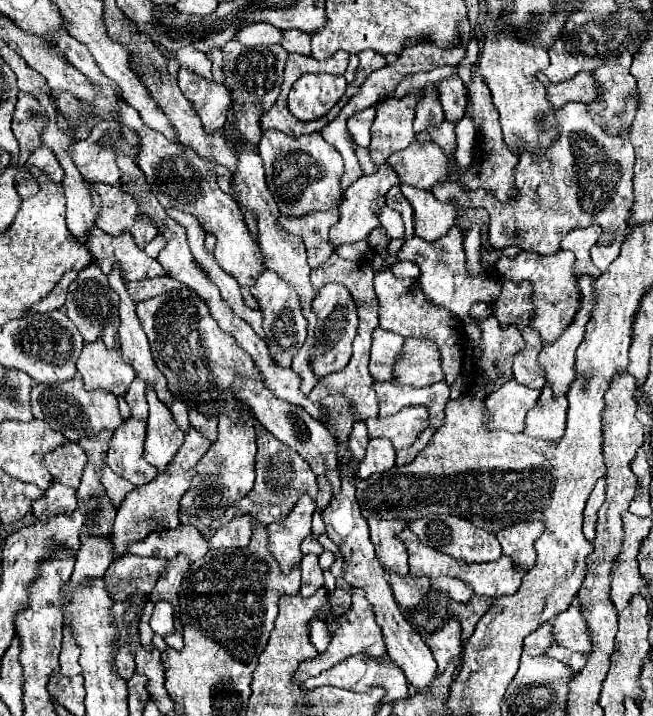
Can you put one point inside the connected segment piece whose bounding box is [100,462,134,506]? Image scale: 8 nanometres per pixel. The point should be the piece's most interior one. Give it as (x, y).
(117, 486)

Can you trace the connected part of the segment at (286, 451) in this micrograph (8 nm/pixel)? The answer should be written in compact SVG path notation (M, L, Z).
M258 424L258 454L256 454L256 484L252 488L250 494L246 494L242 500L234 502L234 506L230 506L226 510L224 516L220 519L220 523L224 524L230 521L234 516L242 516L242 514L254 514L254 518L260 524L270 524L270 522L278 522L282 520L298 502L298 498L302 494L310 494L316 496L318 494L318 482L316 482L316 474L310 470L308 462L304 462L304 458L300 458L300 454L294 454L294 450L290 450L288 446L284 446L278 438L274 438L268 430L264 430Z

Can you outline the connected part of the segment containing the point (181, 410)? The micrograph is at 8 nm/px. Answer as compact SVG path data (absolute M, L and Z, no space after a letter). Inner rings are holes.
M118 262L114 264L112 272L108 274L108 282L110 282L112 290L120 296L120 326L118 326L118 338L120 338L120 350L122 350L122 356L126 358L126 362L130 362L130 364L134 366L136 374L142 376L144 382L152 382L152 384L154 384L154 390L156 390L158 398L170 408L170 412L174 414L174 420L178 422L180 430L186 432L186 426L190 426L190 422L188 422L188 408L186 408L184 402L180 402L180 400L168 390L166 378L162 376L162 372L160 372L160 370L156 368L156 364L154 364L154 358L152 358L152 354L150 354L150 346L148 346L146 332L142 330L140 320L138 320L138 316L136 316L136 302L132 300L128 288L126 288L126 280L122 278L122 270L120 270L120 264L118 264Z

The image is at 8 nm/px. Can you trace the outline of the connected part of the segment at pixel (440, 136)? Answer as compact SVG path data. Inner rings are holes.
M444 122L440 126L440 130L436 130L434 134L426 134L426 138L416 136L418 142L426 142L426 140L432 140L432 142L438 142L442 148L446 148L446 154L450 154L450 158L454 158L454 148L456 148L456 136L454 136L454 124L450 122Z

